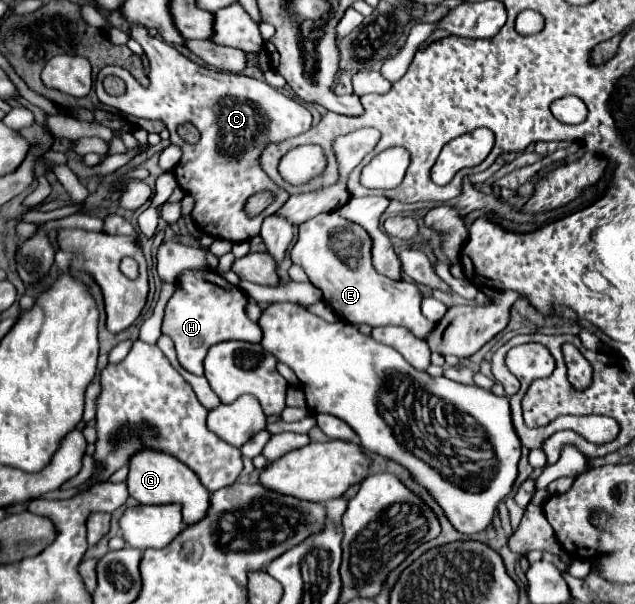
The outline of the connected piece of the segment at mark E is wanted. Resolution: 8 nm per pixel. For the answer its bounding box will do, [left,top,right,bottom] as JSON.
[290,211,434,339]

